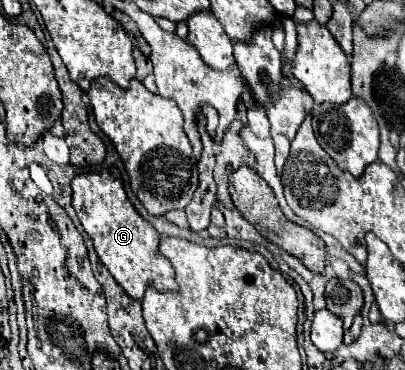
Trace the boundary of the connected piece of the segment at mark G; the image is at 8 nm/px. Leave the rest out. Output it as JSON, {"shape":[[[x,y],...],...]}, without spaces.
{"shape":[[[116,170],[86,172],[74,176],[72,206],[86,234],[92,238],[102,264],[110,270],[114,280],[124,288],[124,292],[132,300],[142,300],[148,286],[154,286],[158,292],[178,288],[170,260],[158,250],[160,238],[156,228],[134,210]]]}

